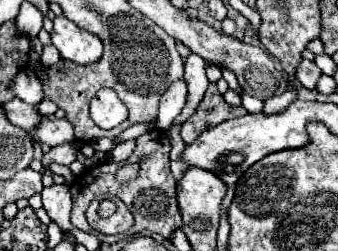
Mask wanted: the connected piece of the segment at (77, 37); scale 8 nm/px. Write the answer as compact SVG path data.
M66 16L54 18L54 28L50 32L50 38L64 60L86 66L102 56L102 40L96 34L78 28Z

